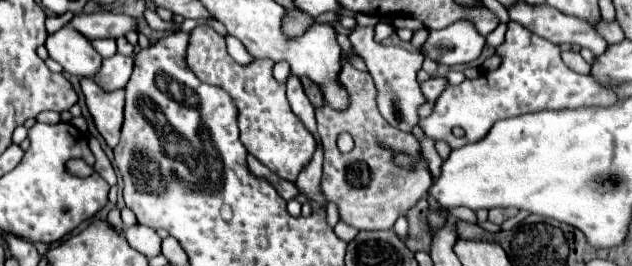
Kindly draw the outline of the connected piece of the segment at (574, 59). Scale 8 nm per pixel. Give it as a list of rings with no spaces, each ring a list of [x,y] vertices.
[[[565,50],[565,52],[561,54],[561,58],[563,58],[563,62],[565,62],[571,70],[575,70],[577,74],[589,74],[589,64],[581,58],[581,54],[579,54],[577,50]]]

